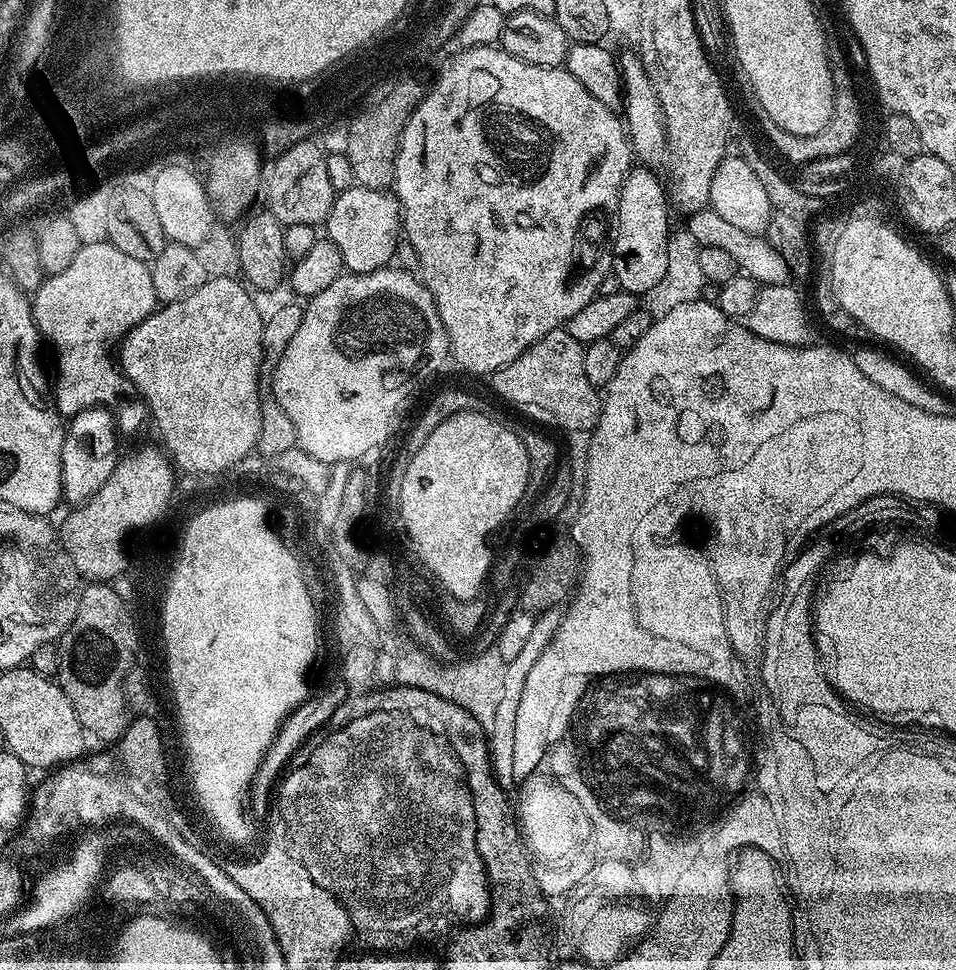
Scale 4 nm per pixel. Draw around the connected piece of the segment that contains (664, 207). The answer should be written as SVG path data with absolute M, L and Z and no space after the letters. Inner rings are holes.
M636 166L629 171L620 191L620 201L614 221L614 243L612 245L612 272L618 278L621 289L633 294L642 294L650 290L666 274L666 246L670 235L668 228L668 208L670 196L663 179L655 176L648 166Z

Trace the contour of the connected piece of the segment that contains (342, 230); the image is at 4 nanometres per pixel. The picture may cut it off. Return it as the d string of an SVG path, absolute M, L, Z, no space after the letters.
M353 186L339 193L326 221L327 239L338 246L348 272L373 272L389 267L396 247L402 244L400 203L391 191Z

